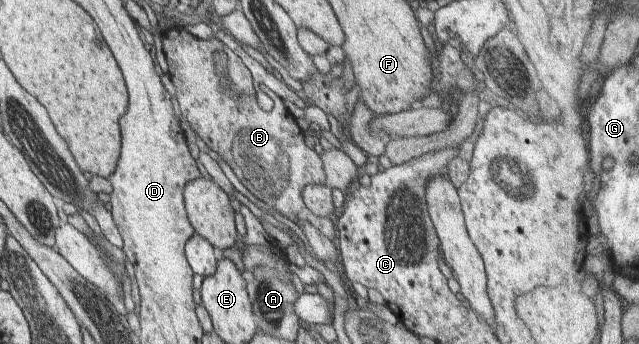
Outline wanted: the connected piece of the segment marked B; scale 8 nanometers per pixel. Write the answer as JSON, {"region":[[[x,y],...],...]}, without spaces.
{"region":[[[176,27],[164,32],[162,37],[163,47],[160,49],[165,54],[169,66],[168,74],[177,90],[178,106],[193,132],[200,136],[208,148],[226,161],[250,192],[254,192],[254,188],[250,188],[250,184],[252,186],[264,186],[262,190],[258,188],[257,192],[254,192],[254,196],[257,196],[258,200],[266,201],[266,204],[273,206],[280,214],[296,224],[309,222],[324,236],[335,242],[337,232],[334,217],[330,217],[330,220],[328,217],[316,218],[316,215],[307,209],[302,196],[306,185],[325,184],[327,178],[321,156],[304,143],[305,134],[284,105],[282,97],[276,95],[266,85],[258,85],[258,88],[261,88],[268,95],[268,112],[263,110],[258,105],[255,95],[256,85],[252,83],[250,71],[242,59],[218,38],[200,39],[185,29]]]}

